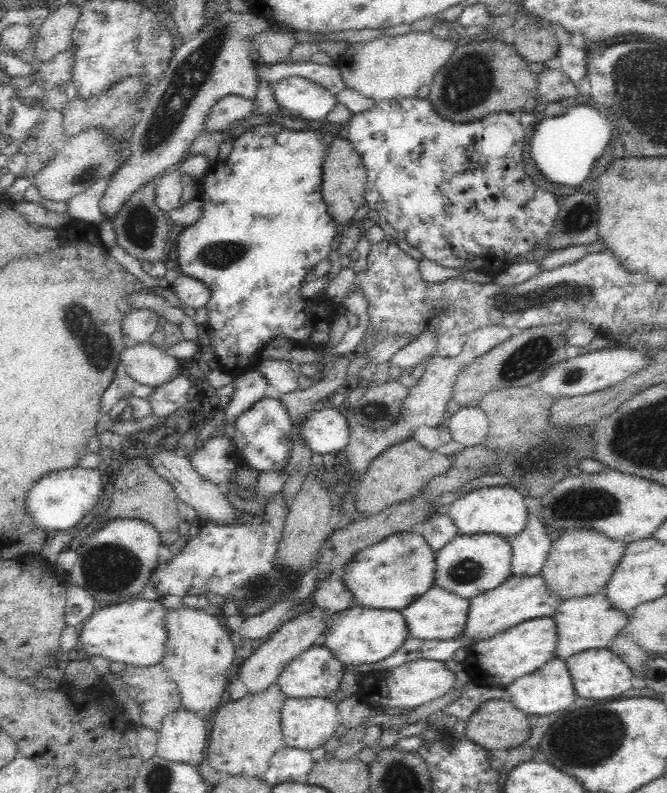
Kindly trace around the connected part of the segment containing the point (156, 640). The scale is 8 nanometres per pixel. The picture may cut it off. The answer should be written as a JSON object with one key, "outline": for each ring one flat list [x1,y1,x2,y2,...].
{"outline":[[142,597,130,598,127,602,118,605,103,607,94,612,86,622,78,629,79,648,84,648,84,654,90,656,102,656,111,662,124,662,131,666,154,666,160,664,164,656,164,644,166,644,166,609,157,601,150,601]]}

